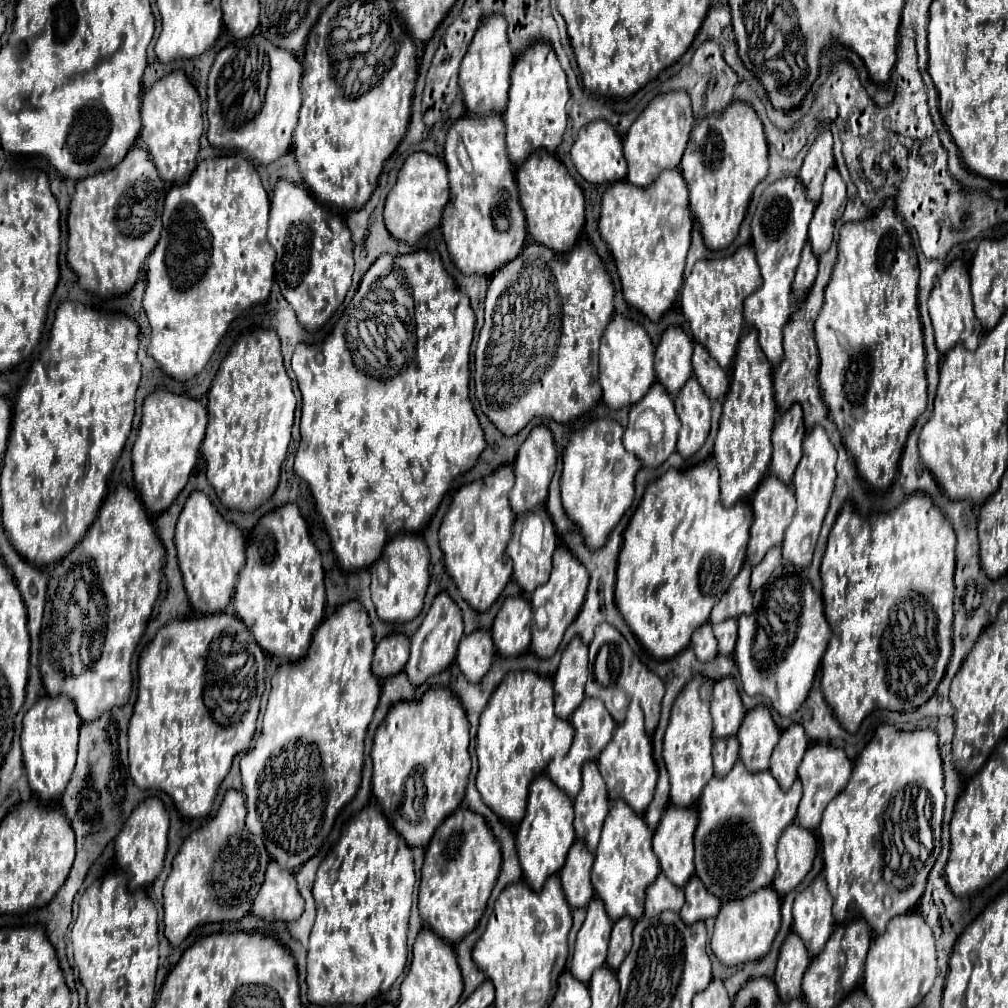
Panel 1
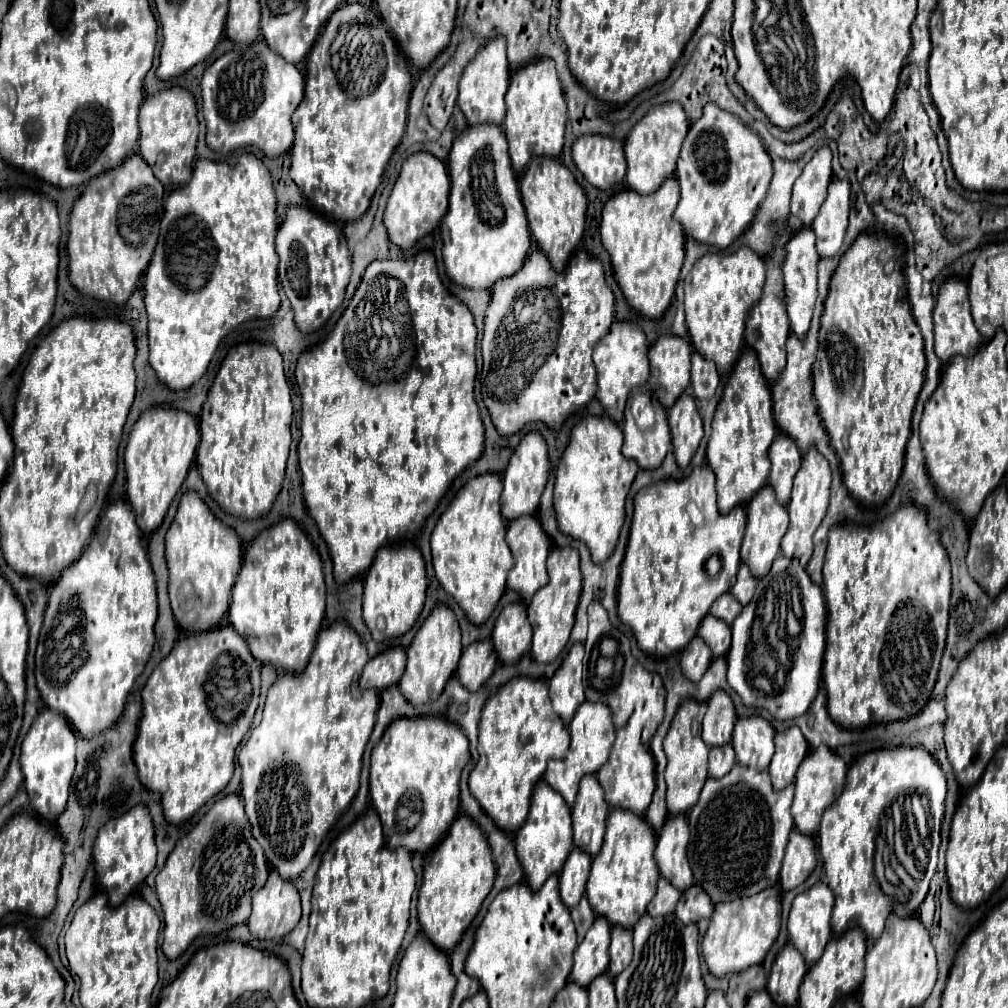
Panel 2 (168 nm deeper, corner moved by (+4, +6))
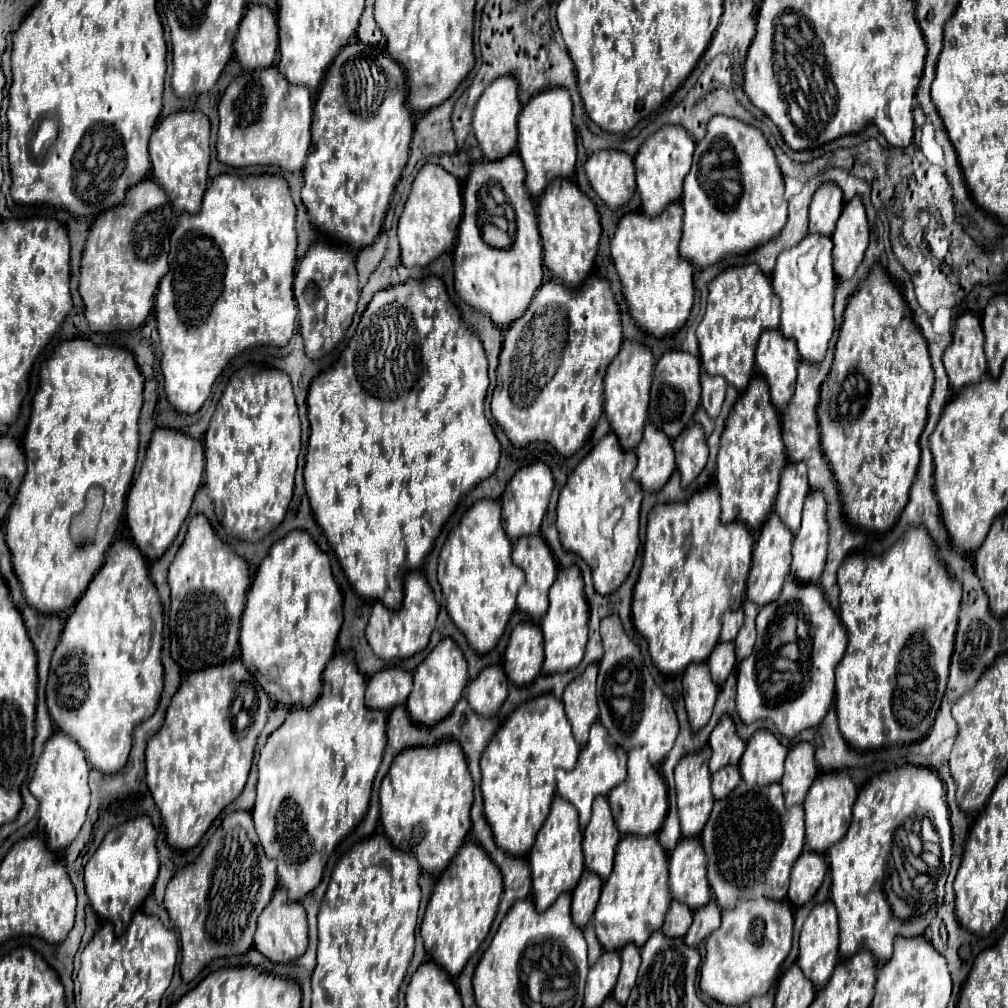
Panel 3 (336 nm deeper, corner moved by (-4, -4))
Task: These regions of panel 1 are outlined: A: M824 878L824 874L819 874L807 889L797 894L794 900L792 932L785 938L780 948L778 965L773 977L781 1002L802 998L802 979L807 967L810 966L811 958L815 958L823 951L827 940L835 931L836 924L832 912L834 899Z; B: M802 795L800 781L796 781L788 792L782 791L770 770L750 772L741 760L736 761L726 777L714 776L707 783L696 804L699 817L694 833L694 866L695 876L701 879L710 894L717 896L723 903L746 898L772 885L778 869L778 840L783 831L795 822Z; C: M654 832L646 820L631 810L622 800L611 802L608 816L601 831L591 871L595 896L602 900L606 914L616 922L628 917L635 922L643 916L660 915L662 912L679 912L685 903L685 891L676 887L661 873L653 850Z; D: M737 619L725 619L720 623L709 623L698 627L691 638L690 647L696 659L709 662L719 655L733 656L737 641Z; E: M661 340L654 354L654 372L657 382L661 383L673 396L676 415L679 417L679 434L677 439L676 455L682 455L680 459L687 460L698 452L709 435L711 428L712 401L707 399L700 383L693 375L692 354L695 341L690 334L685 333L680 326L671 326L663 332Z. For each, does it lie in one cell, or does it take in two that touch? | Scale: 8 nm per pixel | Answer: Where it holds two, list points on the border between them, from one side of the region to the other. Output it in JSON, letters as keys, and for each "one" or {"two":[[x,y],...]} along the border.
{"A":{"two":[[792,932],[801,940],[811,957]]},"B":"one","C":{"two":[[660,871],[645,890],[643,915]]},"D":{"two":[[712,624],[715,639],[717,653]]},"E":{"two":[[692,373],[683,385],[673,396]]}}

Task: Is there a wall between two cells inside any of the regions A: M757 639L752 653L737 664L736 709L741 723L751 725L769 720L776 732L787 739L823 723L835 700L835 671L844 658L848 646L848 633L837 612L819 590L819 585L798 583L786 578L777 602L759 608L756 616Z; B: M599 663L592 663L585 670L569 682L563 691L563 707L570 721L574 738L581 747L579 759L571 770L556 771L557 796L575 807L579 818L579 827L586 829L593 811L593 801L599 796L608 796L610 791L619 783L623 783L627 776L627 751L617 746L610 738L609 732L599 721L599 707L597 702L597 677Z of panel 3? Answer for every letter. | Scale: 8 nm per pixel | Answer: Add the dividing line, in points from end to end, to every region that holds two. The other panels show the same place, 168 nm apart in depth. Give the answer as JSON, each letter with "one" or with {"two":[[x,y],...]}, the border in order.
{"A":"one","B":{"two":[[598,720],[589,728],[588,740],[585,746],[581,748]]}}

